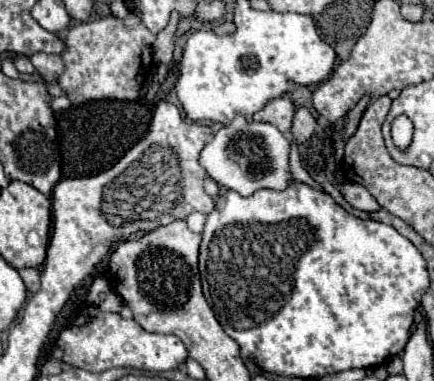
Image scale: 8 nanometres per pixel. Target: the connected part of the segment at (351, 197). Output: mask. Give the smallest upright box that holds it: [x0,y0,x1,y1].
[344,183,380,211]

